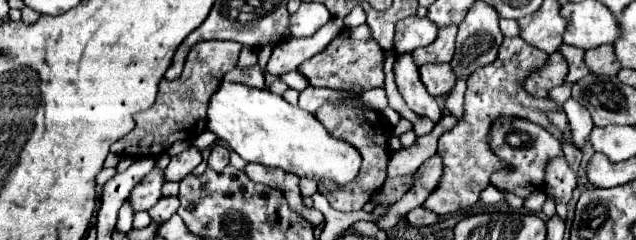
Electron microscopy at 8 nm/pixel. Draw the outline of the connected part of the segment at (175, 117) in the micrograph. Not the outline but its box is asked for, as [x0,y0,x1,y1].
[110,40,242,158]

